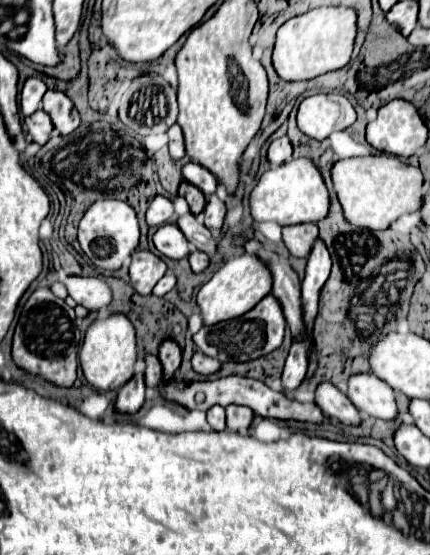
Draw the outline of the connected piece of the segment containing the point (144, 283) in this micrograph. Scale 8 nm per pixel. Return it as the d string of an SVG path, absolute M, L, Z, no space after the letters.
M137 250L129 266L131 286L139 294L151 294L153 286L163 278L165 270L167 270L167 264L159 256L155 256L149 250Z

